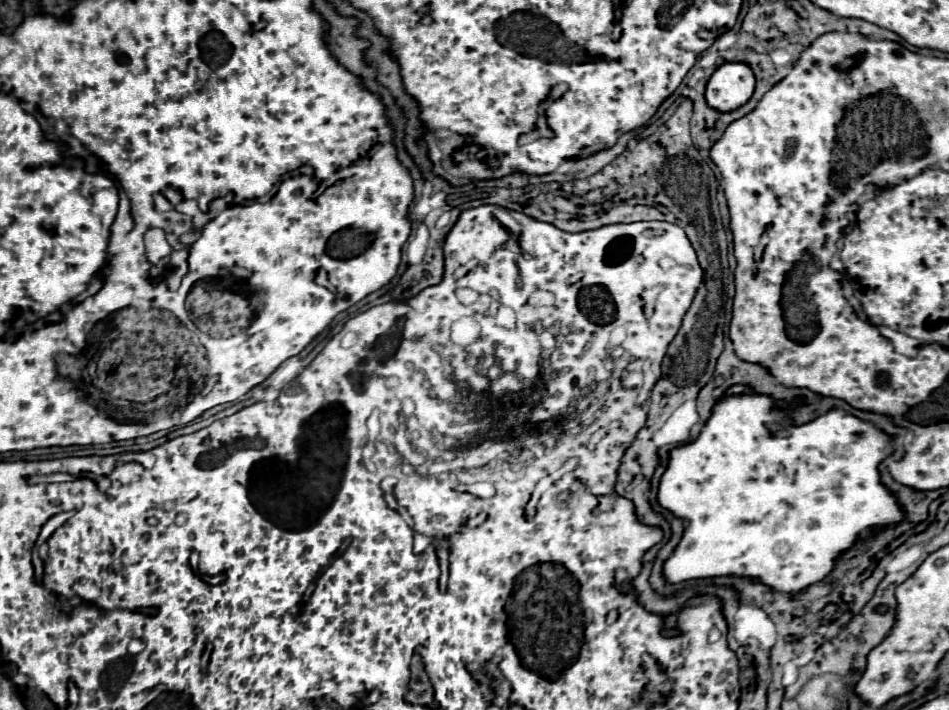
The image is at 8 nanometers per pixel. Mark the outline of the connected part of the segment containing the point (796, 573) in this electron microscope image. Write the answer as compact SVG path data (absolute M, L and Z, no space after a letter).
M733 385L727 391L727 395L713 407L713 415L707 421L707 425L703 427L701 435L695 441L681 445L681 447L671 451L671 463L665 471L665 475L661 477L661 485L659 485L661 507L669 509L675 517L685 519L689 523L685 527L683 539L679 541L679 545L673 551L673 557L669 557L663 565L663 573L665 573L667 581L669 583L681 583L681 581L687 581L687 579L697 579L697 577L743 575L743 577L753 577L753 579L769 585L775 591L801 591L801 589L809 587L811 583L821 581L825 575L831 573L831 569L835 565L835 557L839 553L847 551L857 539L867 537L879 525L893 527L903 519L899 503L883 487L883 483L879 481L879 471L877 471L877 465L887 457L883 447L889 445L889 443L891 443L891 437L887 437L883 431L879 431L877 427L873 427L867 421L861 421L853 415L847 415L843 409L833 409L833 411L821 415L819 419L807 423L807 425L793 427L791 421L789 421L789 413L783 411L783 409L777 409L773 405L771 397L767 397L767 395L745 395L743 385Z

